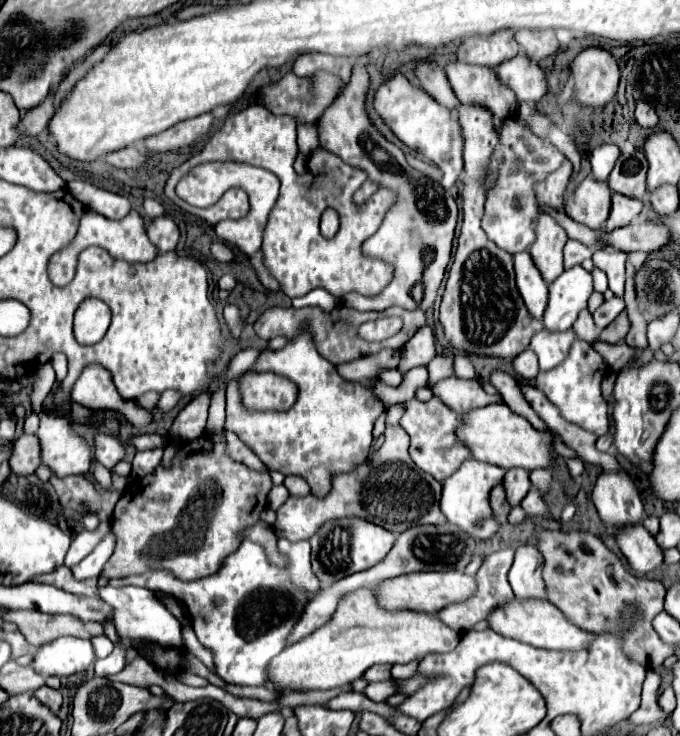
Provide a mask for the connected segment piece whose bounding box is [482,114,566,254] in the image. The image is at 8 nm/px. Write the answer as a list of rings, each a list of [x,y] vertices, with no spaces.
[[[514,114],[502,122],[498,130],[498,146],[492,152],[492,158],[496,162],[496,184],[492,184],[486,196],[486,214],[482,220],[482,228],[488,238],[502,250],[510,254],[524,252],[532,246],[536,238],[534,224],[536,216],[540,214],[534,184],[544,180],[544,176],[548,176],[550,172],[558,170],[566,156],[556,146],[546,144],[542,138],[538,138],[530,130],[530,126]]]

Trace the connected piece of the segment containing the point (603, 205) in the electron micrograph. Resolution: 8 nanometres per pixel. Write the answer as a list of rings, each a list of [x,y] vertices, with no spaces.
[[[586,178],[570,198],[566,198],[566,214],[588,226],[588,228],[602,228],[608,214],[610,214],[610,196],[612,190],[606,182],[598,182],[594,178]]]

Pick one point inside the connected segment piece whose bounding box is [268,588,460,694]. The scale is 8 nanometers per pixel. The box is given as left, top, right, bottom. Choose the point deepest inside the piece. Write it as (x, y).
(360, 635)

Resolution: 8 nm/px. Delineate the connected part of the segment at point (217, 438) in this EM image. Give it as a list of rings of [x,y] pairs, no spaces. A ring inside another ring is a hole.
[[[214,430],[212,434],[182,442],[170,466],[160,464],[154,472],[134,482],[118,500],[112,516],[112,534],[116,536],[116,548],[110,560],[104,564],[102,576],[124,578],[148,570],[168,570],[180,580],[196,580],[214,574],[220,568],[222,560],[240,546],[238,534],[244,528],[254,526],[260,520],[262,510],[268,508],[266,498],[270,488],[270,474],[254,472],[226,454],[224,430]]]

